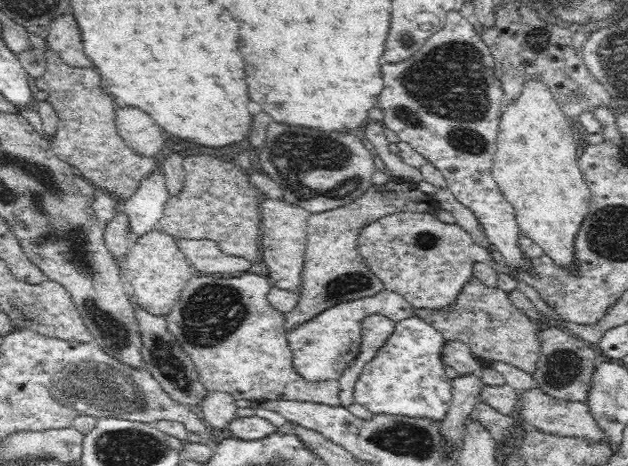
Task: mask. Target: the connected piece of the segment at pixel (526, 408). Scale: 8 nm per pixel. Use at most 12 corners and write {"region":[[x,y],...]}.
{"region":[[520,391],[528,429],[612,448],[587,402]]}

